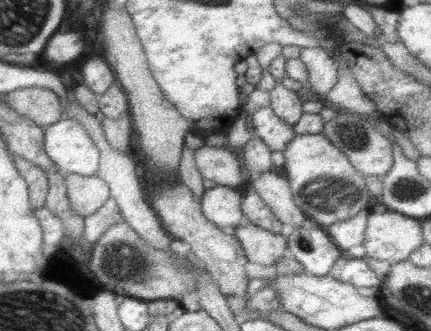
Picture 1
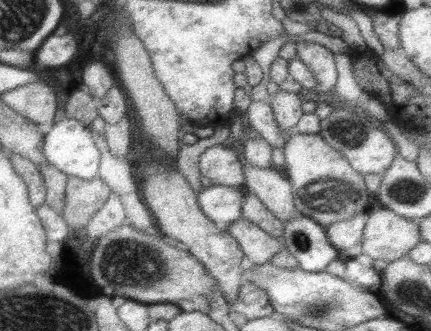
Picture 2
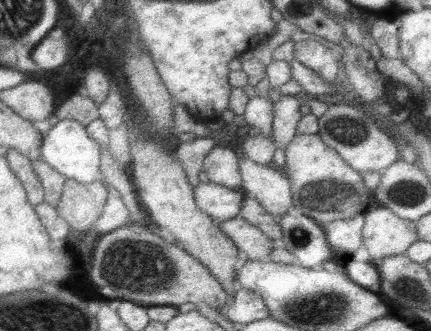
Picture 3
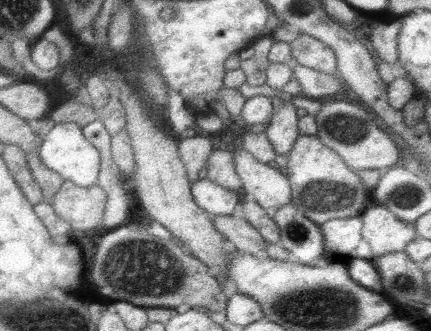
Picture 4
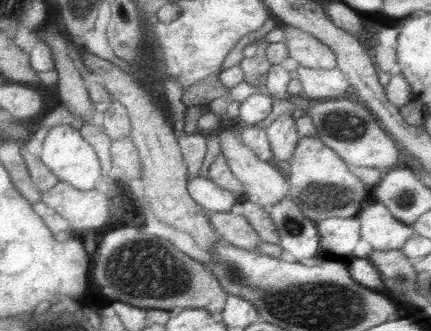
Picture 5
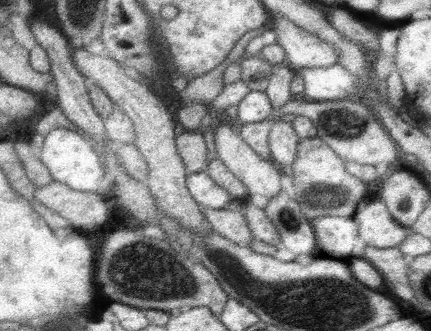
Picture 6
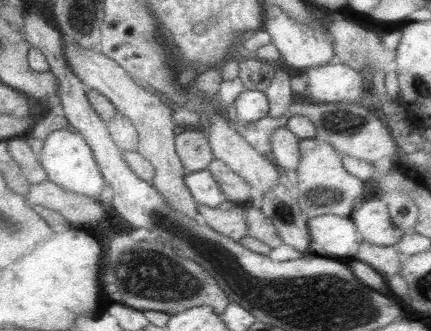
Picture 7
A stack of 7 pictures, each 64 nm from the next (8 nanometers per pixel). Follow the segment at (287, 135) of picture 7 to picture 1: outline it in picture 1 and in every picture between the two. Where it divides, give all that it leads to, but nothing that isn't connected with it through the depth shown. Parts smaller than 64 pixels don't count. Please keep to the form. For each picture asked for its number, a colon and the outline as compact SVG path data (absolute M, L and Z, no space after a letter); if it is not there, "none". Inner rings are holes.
1: M279 54L279 56L275 56L275 60L269 66L269 74L275 78L275 88L269 92L269 98L271 98L269 108L287 126L295 126L297 120L303 116L303 112L301 112L303 102L299 102L299 92L293 92L283 86L283 80L287 76L285 62L287 62L287 58L283 54Z
2: M279 90L275 96L269 98L269 104L273 108L273 116L275 116L275 124L279 128L279 132L287 132L293 134L293 128L297 126L297 122L301 120L303 112L301 112L301 96L295 92L285 92Z
3: M281 94L279 102L273 104L273 130L271 140L277 148L287 148L287 144L297 136L297 124L303 118L299 114L301 96L285 96Z
4: M285 98L285 104L277 112L273 112L273 118L271 118L269 126L265 128L265 136L273 144L273 150L277 154L287 156L291 152L295 140L301 136L297 132L299 118L297 118L295 110L297 108L289 104L289 98Z
5: M285 112L279 118L275 118L265 132L269 138L271 152L273 152L273 162L275 164L281 160L289 162L293 152L295 152L297 140L301 138L297 128L295 128L295 120L291 118L291 112Z
6: M277 122L273 124L269 132L269 150L271 150L271 160L275 166L291 166L297 158L297 144L299 136L293 132L289 122Z

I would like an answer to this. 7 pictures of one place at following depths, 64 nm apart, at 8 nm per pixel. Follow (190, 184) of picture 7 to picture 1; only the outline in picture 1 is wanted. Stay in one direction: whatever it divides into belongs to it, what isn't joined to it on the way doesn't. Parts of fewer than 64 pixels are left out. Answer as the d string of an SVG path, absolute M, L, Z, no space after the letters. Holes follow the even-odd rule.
M215 186L205 190L205 194L199 198L199 206L209 222L213 222L225 234L231 234L231 230L235 230L245 220L241 200L243 200L241 188L237 190L227 186Z

